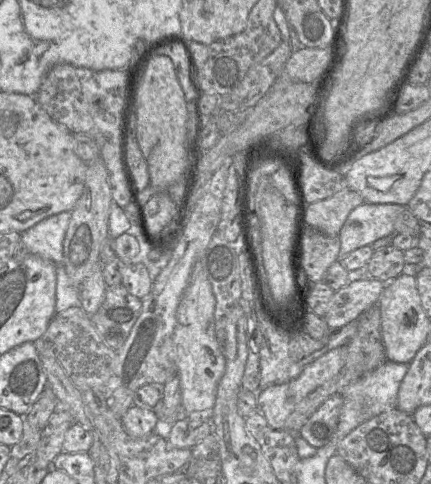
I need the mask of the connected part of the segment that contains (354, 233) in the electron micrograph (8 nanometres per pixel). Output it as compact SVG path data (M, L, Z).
M364 202L352 210L339 233L339 259L360 247L371 246L382 237L396 234L394 220L406 207Z

